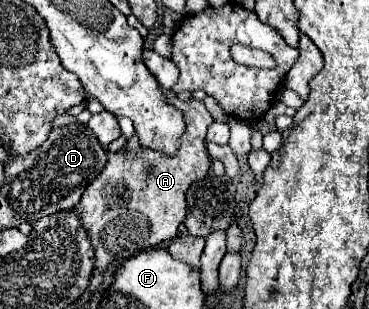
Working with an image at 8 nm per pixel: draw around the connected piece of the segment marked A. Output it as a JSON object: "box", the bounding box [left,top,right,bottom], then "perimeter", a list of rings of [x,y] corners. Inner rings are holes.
{"box":[72,96,212,272],"perimeter":[[[166,96],[170,104],[184,112],[186,132],[180,140],[176,156],[164,156],[160,152],[142,148],[138,136],[130,138],[126,146],[110,154],[104,170],[84,190],[82,200],[72,208],[80,224],[86,228],[94,248],[94,268],[106,272],[116,264],[114,254],[126,254],[126,260],[148,248],[160,246],[166,240],[174,240],[186,218],[186,190],[192,182],[204,178],[210,170],[210,156],[206,150],[206,130],[212,124],[212,116],[204,102],[194,98],[182,102]]]}

